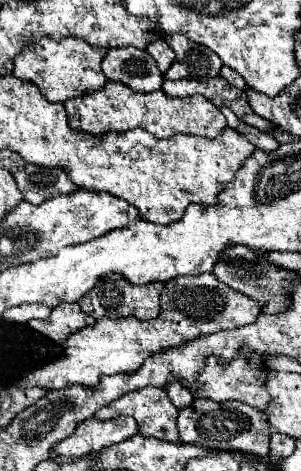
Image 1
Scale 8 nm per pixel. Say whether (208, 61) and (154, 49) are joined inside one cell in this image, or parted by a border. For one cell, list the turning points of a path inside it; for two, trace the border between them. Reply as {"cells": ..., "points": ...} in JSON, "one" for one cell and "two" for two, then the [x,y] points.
{"cells":"two","points":[[162,36],[176,55],[176,61],[164,73]]}

